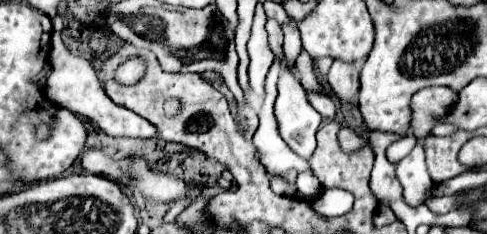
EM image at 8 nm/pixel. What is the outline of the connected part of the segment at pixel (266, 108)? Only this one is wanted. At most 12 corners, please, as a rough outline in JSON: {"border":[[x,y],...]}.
{"border":[[275,59],[265,82],[256,158],[268,174],[304,172],[278,132],[274,114],[280,64]]}

